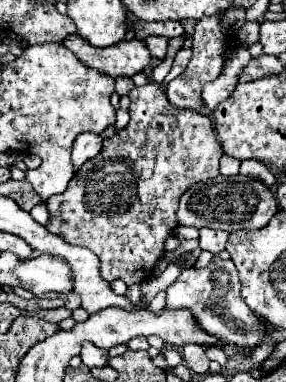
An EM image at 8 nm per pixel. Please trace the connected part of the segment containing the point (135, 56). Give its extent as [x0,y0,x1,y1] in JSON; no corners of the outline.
[63,35,151,79]

